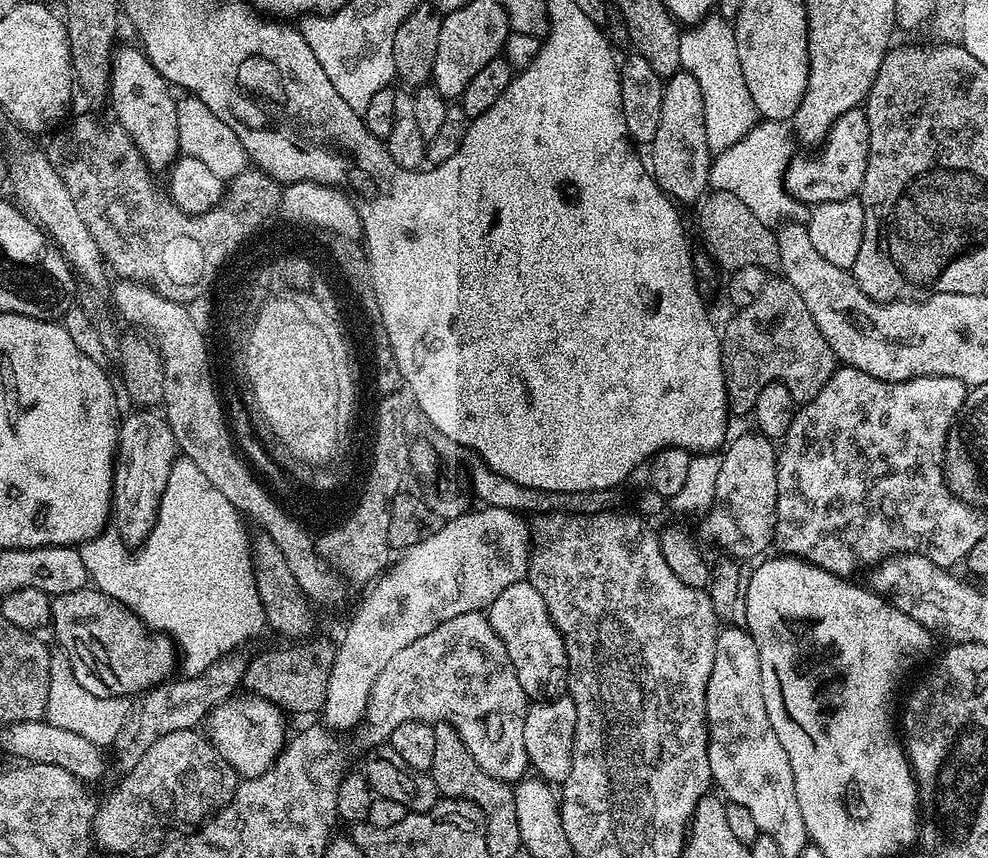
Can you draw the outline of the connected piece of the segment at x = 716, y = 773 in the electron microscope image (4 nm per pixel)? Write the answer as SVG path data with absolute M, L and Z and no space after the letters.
M743 627L720 628L720 636L716 639L716 657L714 658L714 670L710 672L710 682L706 686L706 718L708 719L708 753L710 754L710 774L715 787L729 801L746 806L750 810L751 817L755 819L755 825L761 836L769 836L781 842L787 842L792 836L792 820L799 817L798 790L794 790L794 770L790 770L790 758L786 758L786 750L782 750L782 742L778 742L778 734L774 734L774 726L770 726L770 718L766 714L766 702L762 702L762 670L758 658L758 646L754 638Z

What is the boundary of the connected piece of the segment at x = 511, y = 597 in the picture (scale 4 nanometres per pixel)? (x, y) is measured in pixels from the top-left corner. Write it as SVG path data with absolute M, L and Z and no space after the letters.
M527 579L506 586L506 590L494 598L486 615L490 626L494 626L494 634L498 634L506 646L514 674L518 674L518 682L522 682L522 690L526 690L529 701L557 700L567 693L568 655L564 639L546 610L546 602L542 602L542 594L538 594Z

